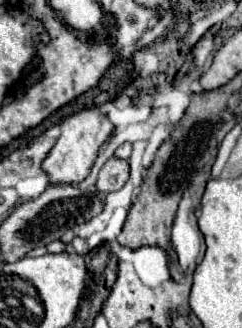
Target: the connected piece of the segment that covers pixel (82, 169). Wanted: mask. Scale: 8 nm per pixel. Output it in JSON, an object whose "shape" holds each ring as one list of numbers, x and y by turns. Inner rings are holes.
{"shape":[[83,109,71,117,67,117,61,123,61,135,55,143,55,147,51,149,51,153,47,155,47,159,43,161,43,169,49,173,51,183,79,183,89,175,89,169,97,157,99,147,109,139,109,135,113,133,113,123,111,119,101,113,99,109]]}

